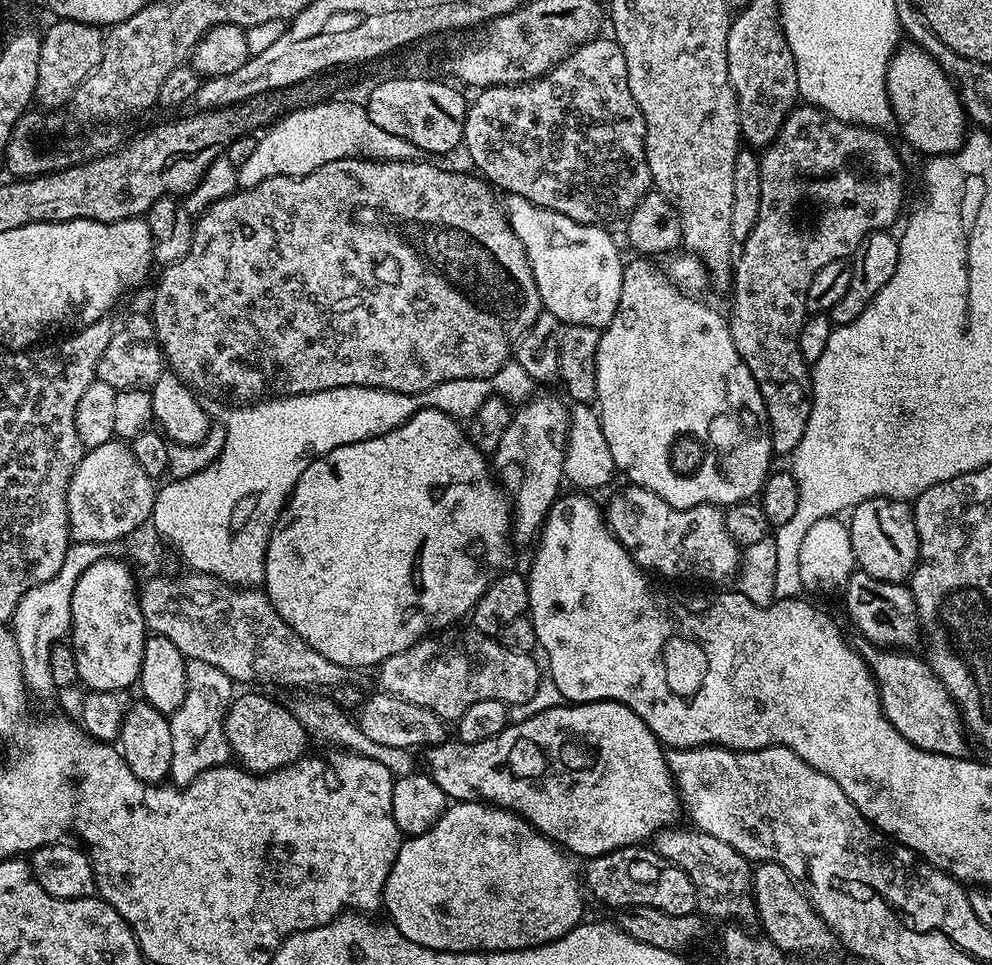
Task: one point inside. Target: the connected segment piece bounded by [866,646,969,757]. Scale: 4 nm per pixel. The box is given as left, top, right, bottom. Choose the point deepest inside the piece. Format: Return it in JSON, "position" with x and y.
{"position":[916,702]}

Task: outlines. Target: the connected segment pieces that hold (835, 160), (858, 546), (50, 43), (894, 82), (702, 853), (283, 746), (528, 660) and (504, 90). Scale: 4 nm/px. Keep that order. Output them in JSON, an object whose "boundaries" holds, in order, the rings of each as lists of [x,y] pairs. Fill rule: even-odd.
{"boundaries":[[[[797,106],[789,112],[784,125],[780,128],[776,139],[763,149],[760,156],[760,173],[762,174],[762,198],[760,199],[760,209],[758,210],[758,222],[754,230],[742,242],[741,250],[738,252],[738,259],[734,264],[734,283],[731,285],[732,292],[732,316],[730,312],[730,323],[732,325],[732,337],[734,346],[746,362],[758,390],[762,394],[762,402],[766,406],[768,415],[768,432],[772,435],[773,453],[784,454],[792,453],[802,442],[802,434],[806,434],[806,422],[810,422],[810,410],[812,409],[812,378],[810,375],[810,366],[802,358],[802,350],[798,350],[798,334],[802,330],[806,319],[808,307],[806,306],[806,294],[810,290],[810,282],[814,282],[814,274],[822,270],[835,260],[847,260],[863,245],[864,239],[871,232],[882,232],[891,229],[892,223],[900,216],[900,207],[904,204],[904,164],[900,161],[900,156],[896,153],[896,148],[887,140],[883,131],[875,128],[861,128],[859,124],[843,124],[838,118],[828,115],[821,108],[811,106]],[[860,160],[860,164],[866,171],[872,172],[869,176],[859,176],[852,169],[852,163]]],[[[874,499],[862,502],[851,513],[850,529],[859,571],[882,582],[907,581],[916,569],[920,543],[912,508],[903,500]]],[[[57,19],[40,38],[35,103],[44,110],[60,110],[74,98],[78,86],[102,62],[105,33],[97,25]],[[40,103],[40,104],[39,104]]],[[[901,43],[892,61],[888,63],[886,90],[890,106],[896,115],[896,124],[904,140],[916,152],[925,152],[925,157],[951,156],[959,152],[966,139],[966,117],[960,101],[960,93],[942,66],[930,54],[920,49],[919,44]]],[[[695,826],[680,827],[663,828],[662,831],[657,832],[654,837],[654,850],[688,875],[696,891],[696,907],[705,917],[717,916],[718,919],[724,920],[723,922],[738,922],[740,912],[732,912],[732,904],[756,906],[752,897],[753,865],[742,854],[738,854],[738,850],[734,850],[734,846],[726,846],[726,842],[714,838],[714,834],[706,834]]],[[[244,692],[241,696],[239,693],[233,699],[224,719],[224,729],[232,756],[240,759],[237,761],[249,772],[277,772],[296,763],[309,751],[310,733],[295,711],[291,707],[288,709],[275,704],[260,692]]],[[[453,626],[442,632],[425,636],[414,646],[398,654],[390,654],[390,658],[386,658],[378,665],[379,687],[392,696],[412,702],[414,706],[422,706],[430,710],[445,722],[459,720],[462,714],[466,714],[466,710],[470,710],[470,706],[474,706],[474,702],[493,700],[511,706],[525,703],[534,697],[542,679],[542,668],[532,661],[533,657],[529,653],[506,650],[506,646],[502,646],[499,639],[482,634],[471,626],[460,627],[464,626]]],[[[597,38],[576,49],[568,59],[557,64],[551,72],[539,76],[537,80],[530,80],[526,84],[495,84],[493,88],[481,88],[471,97],[464,123],[463,151],[468,151],[472,164],[477,173],[489,185],[495,186],[501,193],[508,196],[521,196],[526,198],[534,206],[554,210],[558,214],[566,214],[566,218],[574,218],[574,222],[583,224],[607,225],[607,220],[615,216],[623,217],[632,211],[638,201],[652,188],[652,175],[650,166],[646,162],[646,150],[644,149],[644,135],[646,126],[642,118],[642,110],[638,110],[638,102],[634,102],[634,94],[630,94],[628,75],[626,74],[626,58],[622,54],[620,45],[615,39]]]]}

